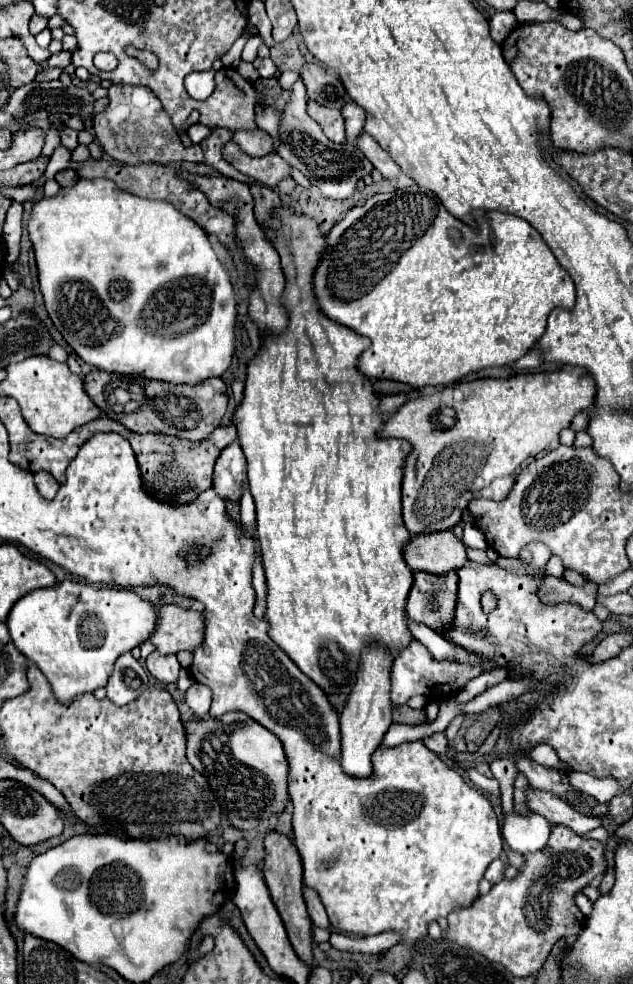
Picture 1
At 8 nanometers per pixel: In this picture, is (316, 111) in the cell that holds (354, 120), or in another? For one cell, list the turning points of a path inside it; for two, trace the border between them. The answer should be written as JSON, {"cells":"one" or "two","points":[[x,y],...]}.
{"cells":"two","points":[[341,110],[342,118],[344,118],[347,143]]}

